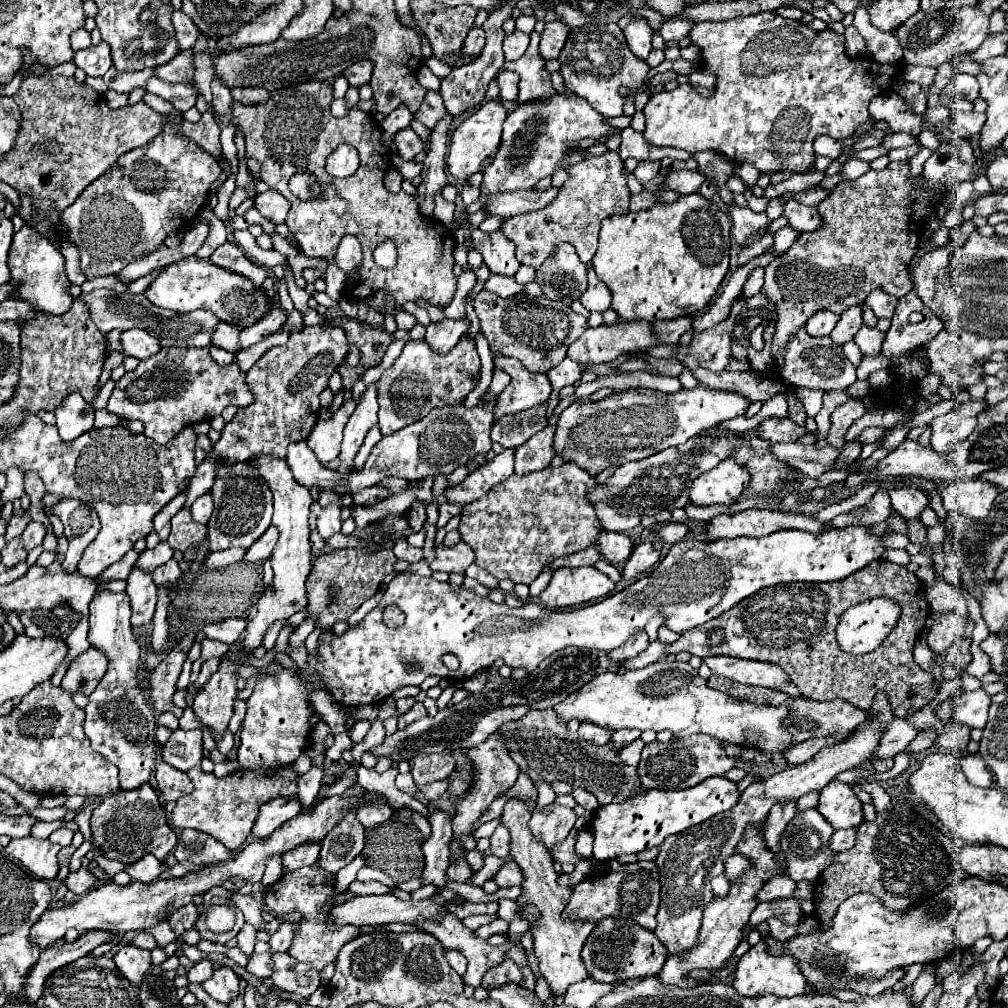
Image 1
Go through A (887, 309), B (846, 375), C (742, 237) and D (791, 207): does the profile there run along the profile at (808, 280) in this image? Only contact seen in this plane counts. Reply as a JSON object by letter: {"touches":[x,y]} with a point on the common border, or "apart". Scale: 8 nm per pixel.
{"A":{"touches":[884,290]},"B":{"touches":[786,343]},"C":"apart","D":{"touches":[820,223]}}

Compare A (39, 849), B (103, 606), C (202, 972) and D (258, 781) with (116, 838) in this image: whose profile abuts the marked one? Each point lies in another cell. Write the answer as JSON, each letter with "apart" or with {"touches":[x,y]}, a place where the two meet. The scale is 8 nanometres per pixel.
{"A":"apart","B":{"touches":[134,788]},"C":"apart","D":{"touches":[170,824]}}

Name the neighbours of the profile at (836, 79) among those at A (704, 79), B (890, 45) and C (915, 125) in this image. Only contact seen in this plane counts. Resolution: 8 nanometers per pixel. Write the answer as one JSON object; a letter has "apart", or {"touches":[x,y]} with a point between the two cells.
{"A":{"touches":[710,73]},"B":{"touches":[881,62]},"C":{"touches":[872,99]}}

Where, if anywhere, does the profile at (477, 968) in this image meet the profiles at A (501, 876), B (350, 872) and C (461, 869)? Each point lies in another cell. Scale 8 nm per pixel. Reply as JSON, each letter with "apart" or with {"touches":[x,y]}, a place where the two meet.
{"A":"apart","B":"apart","C":"apart"}

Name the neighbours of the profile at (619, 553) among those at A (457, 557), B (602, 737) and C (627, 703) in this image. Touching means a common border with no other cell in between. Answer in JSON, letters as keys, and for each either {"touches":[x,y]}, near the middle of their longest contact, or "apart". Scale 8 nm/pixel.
{"A":"apart","B":"apart","C":"apart"}

